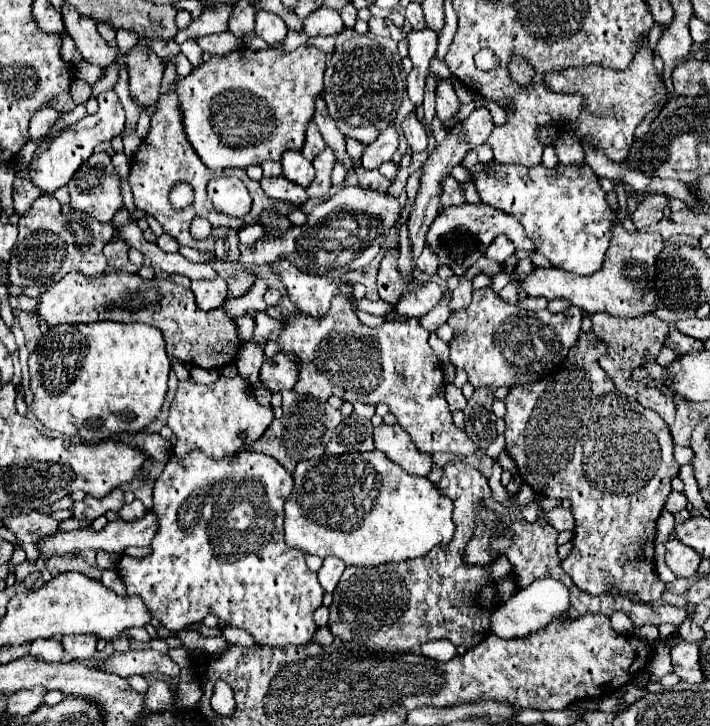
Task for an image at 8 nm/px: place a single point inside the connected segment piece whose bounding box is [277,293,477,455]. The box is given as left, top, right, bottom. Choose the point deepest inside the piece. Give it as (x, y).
(338, 355)

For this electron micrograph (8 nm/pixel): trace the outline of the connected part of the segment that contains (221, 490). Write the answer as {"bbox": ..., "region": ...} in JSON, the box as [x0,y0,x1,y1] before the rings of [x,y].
{"bbox":[117,453,323,647],"region":[[[189,453],[189,457],[179,459],[171,457],[169,463],[165,465],[163,473],[159,479],[153,483],[153,513],[157,515],[157,533],[151,541],[151,555],[137,558],[124,555],[117,563],[117,571],[121,575],[121,581],[125,583],[127,595],[139,595],[143,597],[145,605],[149,605],[153,617],[165,623],[167,629],[171,631],[181,631],[183,627],[191,623],[199,623],[205,619],[209,613],[217,615],[223,625],[229,627],[239,627],[245,629],[255,637],[257,645],[269,645],[269,647],[287,647],[287,645],[305,645],[311,641],[311,635],[315,633],[317,625],[313,623],[313,611],[321,605],[323,599],[323,587],[317,581],[317,573],[309,571],[305,565],[305,553],[299,549],[293,549],[285,545],[283,539],[283,505],[289,499],[289,493],[293,491],[293,479],[291,475],[277,463],[273,457],[263,457],[263,453],[237,453],[237,457],[229,457],[229,461],[213,461],[205,457],[203,453]]]}

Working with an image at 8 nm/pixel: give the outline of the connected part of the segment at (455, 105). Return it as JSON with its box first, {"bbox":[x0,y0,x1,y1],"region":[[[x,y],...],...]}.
{"bbox":[437,79,461,127],"region":[[[449,79],[439,81],[439,85],[437,85],[437,117],[443,127],[447,121],[453,121],[457,117],[459,107],[461,107],[461,101],[455,93],[453,83]]]}

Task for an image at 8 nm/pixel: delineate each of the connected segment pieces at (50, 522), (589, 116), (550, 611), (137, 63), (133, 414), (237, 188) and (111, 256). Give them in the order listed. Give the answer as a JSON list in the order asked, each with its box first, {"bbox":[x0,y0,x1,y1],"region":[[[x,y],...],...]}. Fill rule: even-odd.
[{"bbox":[3,511,59,561],"region":[[[45,511],[19,513],[17,517],[11,515],[11,517],[3,519],[3,525],[17,535],[21,545],[25,547],[29,561],[37,559],[37,549],[33,549],[33,545],[39,541],[39,537],[46,537],[59,531],[59,521],[55,521]]]},{"bbox":[545,49,671,163],"region":[[[651,49],[639,51],[625,71],[613,71],[597,65],[551,71],[545,75],[545,85],[557,93],[577,91],[585,95],[587,105],[585,105],[585,113],[581,113],[581,117],[575,123],[575,135],[587,137],[591,145],[601,147],[605,155],[615,163],[625,161],[625,153],[629,153],[629,145],[633,141],[635,129],[643,123],[643,119],[671,99],[663,77],[653,67]]]},{"bbox":[493,579,571,639],"region":[[[537,579],[529,587],[519,589],[511,599],[507,599],[497,613],[493,613],[493,633],[503,639],[527,637],[539,629],[545,629],[553,621],[569,621],[571,591],[557,579]]]},{"bbox":[125,45,163,107],"region":[[[135,45],[127,55],[125,63],[129,67],[129,91],[137,105],[147,107],[159,99],[159,85],[163,77],[163,63],[149,47]]]},{"bbox":[29,321,171,441],"region":[[[97,321],[97,323],[81,323],[81,325],[57,325],[51,327],[49,333],[45,337],[41,337],[41,341],[37,343],[35,351],[29,357],[29,373],[31,373],[31,391],[35,395],[33,399],[33,413],[37,415],[37,419],[51,431],[59,431],[71,437],[79,437],[83,441],[101,441],[107,439],[113,433],[139,433],[143,431],[151,421],[157,419],[157,415],[161,413],[165,395],[167,395],[167,377],[171,371],[171,363],[165,351],[165,341],[163,341],[163,333],[159,333],[157,327],[153,325],[145,325],[145,323],[115,323],[115,321]]]},{"bbox":[207,177,253,219],"region":[[[237,177],[211,179],[207,185],[207,193],[219,213],[241,219],[251,211],[253,201],[251,201],[249,189]]]},{"bbox":[103,241,129,269],"region":[[[111,241],[103,249],[111,269],[123,269],[127,265],[127,261],[129,261],[127,251],[129,251],[129,245],[125,241]]]}]

